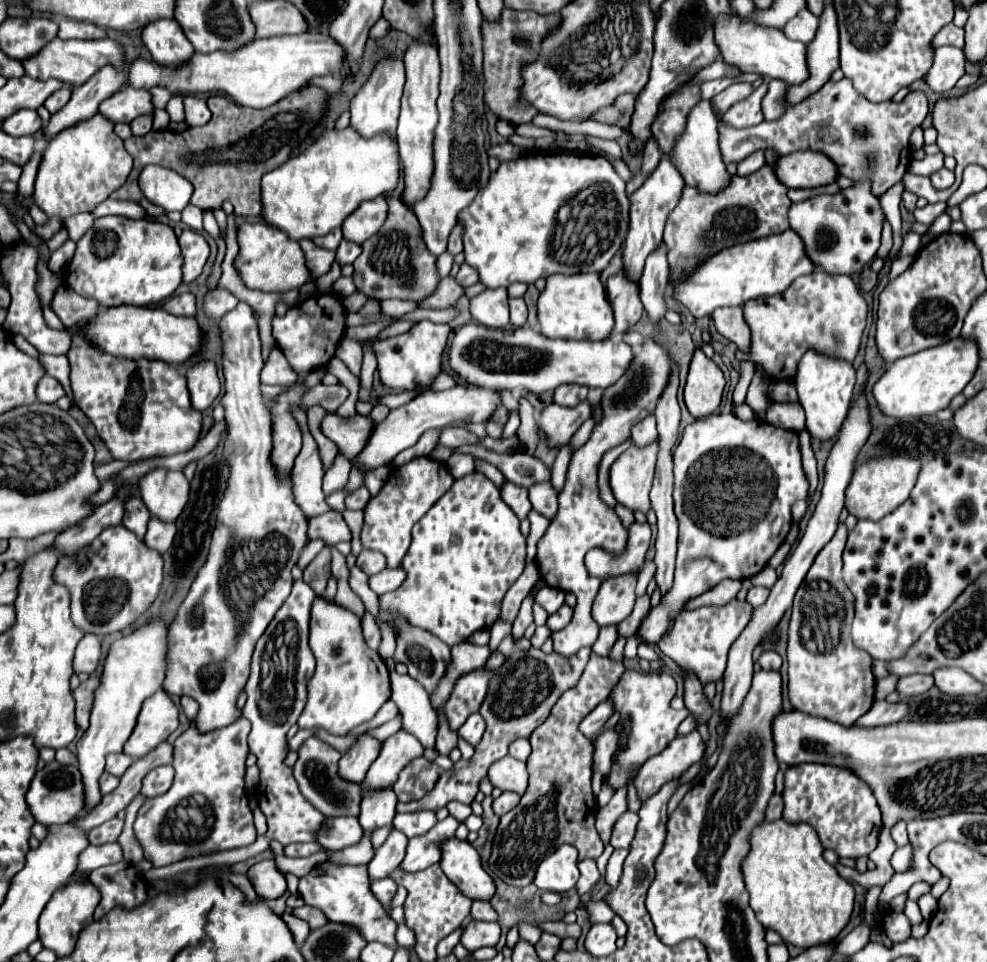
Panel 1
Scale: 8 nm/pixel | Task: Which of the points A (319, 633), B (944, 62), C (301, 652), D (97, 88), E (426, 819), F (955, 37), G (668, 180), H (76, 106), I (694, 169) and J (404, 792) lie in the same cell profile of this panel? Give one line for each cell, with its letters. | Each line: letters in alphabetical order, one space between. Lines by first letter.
A
B
C
D H
E
F
G
I
J

